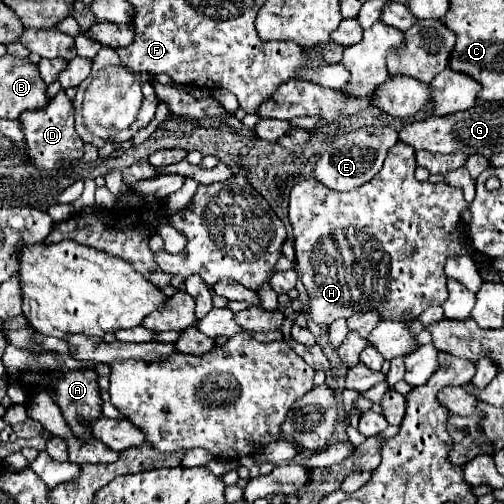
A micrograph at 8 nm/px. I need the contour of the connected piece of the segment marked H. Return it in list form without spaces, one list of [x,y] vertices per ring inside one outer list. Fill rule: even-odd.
[[[398,142],[392,150],[390,156],[386,158],[386,164],[382,168],[382,172],[370,180],[370,184],[364,184],[362,188],[354,188],[350,192],[334,192],[330,188],[326,188],[322,182],[310,178],[304,182],[298,182],[292,192],[290,192],[290,224],[294,230],[294,250],[296,250],[296,268],[300,272],[300,280],[306,286],[306,292],[310,296],[310,318],[316,324],[330,324],[336,318],[350,318],[352,314],[362,314],[362,312],[370,312],[376,310],[380,314],[382,320],[402,320],[402,322],[410,322],[414,318],[418,318],[420,312],[424,312],[430,306],[442,306],[446,296],[448,296],[448,286],[446,286],[446,274],[444,274],[444,264],[450,256],[462,256],[462,254],[474,254],[474,248],[470,244],[470,240],[466,238],[466,230],[462,228],[462,212],[468,208],[462,190],[454,188],[446,182],[442,184],[430,184],[430,182],[418,182],[414,178],[414,170],[416,170],[416,152],[414,148],[410,148],[408,144]]]

